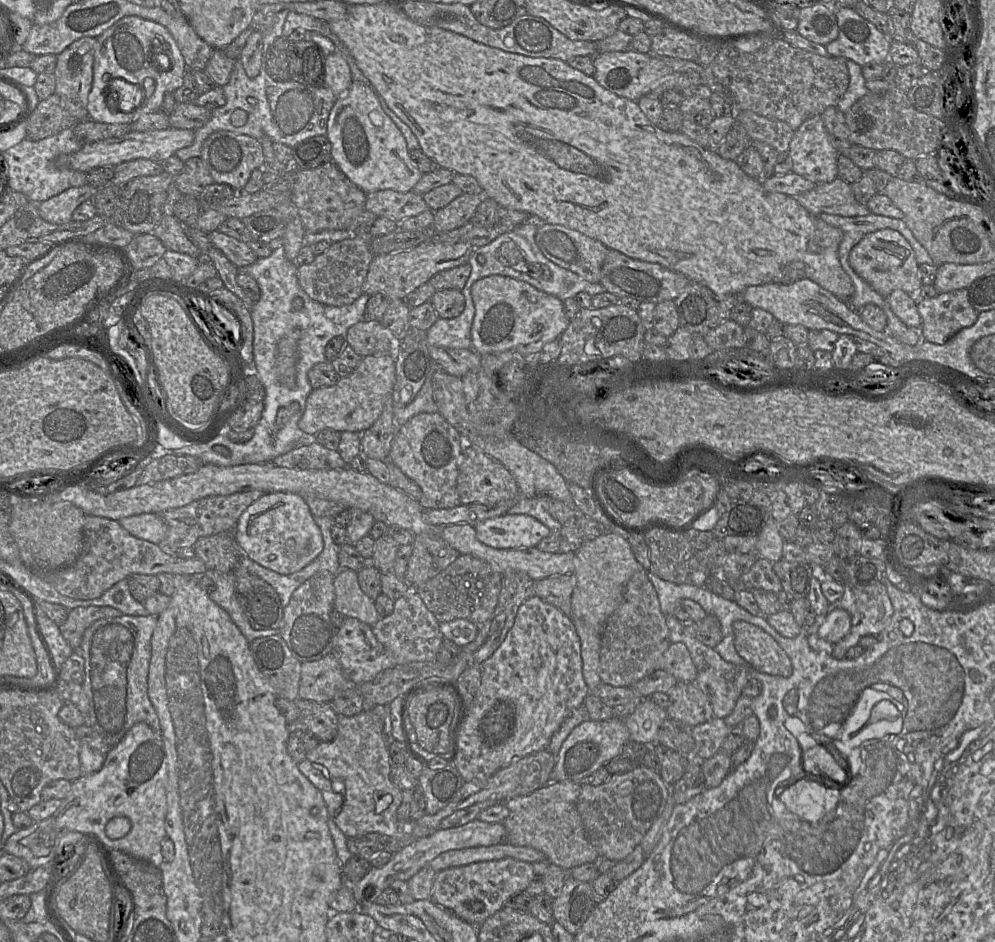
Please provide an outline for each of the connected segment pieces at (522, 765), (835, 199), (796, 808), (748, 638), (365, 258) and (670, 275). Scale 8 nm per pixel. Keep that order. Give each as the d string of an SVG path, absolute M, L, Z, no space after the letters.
M544 749L515 760L512 764L500 769L486 780L474 779L469 782L464 782L456 798L450 804L434 815L425 814L413 824L436 830L439 828L442 820L455 812L466 809L476 803L486 800L505 803L512 798L528 795L551 782L551 773L555 763L556 757L549 752L548 749Z
M839 177L829 183L816 184L812 190L795 198L804 209L817 216L834 214L854 217L871 213L866 204L855 199L851 184Z
M806 777L789 786L780 800L801 820L816 823L836 808L841 800L840 791Z
M743 620L735 621L732 628L736 651L748 666L770 675L792 674L789 656L769 633Z
M359 237L335 242L310 264L297 267L297 279L301 288L314 301L332 306L353 303L362 292L369 265L374 258L370 242L374 237Z
M609 249L601 268L599 283L609 293L619 298L629 297L640 303L658 304L666 300L675 300L690 280L683 274L664 268L657 263L634 259L625 254Z

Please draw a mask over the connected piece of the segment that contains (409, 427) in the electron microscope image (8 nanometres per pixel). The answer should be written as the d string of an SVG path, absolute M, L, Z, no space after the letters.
M439 412L420 413L397 429L389 460L421 488L423 509L452 508L461 504L456 486L463 449L463 437Z

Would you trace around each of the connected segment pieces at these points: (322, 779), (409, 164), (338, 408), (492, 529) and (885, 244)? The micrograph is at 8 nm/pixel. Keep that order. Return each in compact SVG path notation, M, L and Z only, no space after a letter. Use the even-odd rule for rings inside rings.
M375 706L361 713L345 717L339 716L338 734L330 742L320 742L313 750L306 753L305 759L298 764L300 772L321 792L327 807L329 818L347 838L378 833L393 837L404 846L413 842L410 824L402 824L397 819L397 810L402 802L402 791L390 779L393 767L387 747L383 739L385 725L384 706Z
M353 80L347 93L336 99L326 136L332 144L333 163L365 193L380 190L406 193L413 190L422 177L410 157L404 136L383 111L371 85Z
M391 355L366 356L350 375L340 378L333 386L313 389L307 398L305 411L298 423L300 430L309 435L315 435L324 429L338 432L365 432L378 419L386 400L392 395L396 379L395 367L396 360Z
M503 514L474 528L480 542L498 549L534 547L551 533L546 525L525 514Z
M881 229L865 235L851 250L849 262L854 271L883 297L895 289L917 295L922 286L918 263L906 238L893 229Z

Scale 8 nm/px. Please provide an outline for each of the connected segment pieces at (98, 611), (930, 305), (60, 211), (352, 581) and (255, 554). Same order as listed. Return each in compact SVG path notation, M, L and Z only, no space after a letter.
M109 606L77 607L69 610L68 618L59 629L72 650L77 651L85 630L95 621L121 615L118 609Z
M967 288L939 293L931 298L918 299L917 308L922 319L919 328L922 340L939 345L944 344L961 329L972 326L979 314L969 300Z
M89 184L69 187L62 193L41 202L38 205L38 213L42 219L50 223L68 223L72 220L74 210L83 202L91 200L97 190Z
M342 569L334 577L334 610L373 626L380 619L375 603L360 588L357 572Z
M265 493L241 514L233 535L249 559L281 575L300 571L319 556L324 547L322 534L306 502L293 493Z

